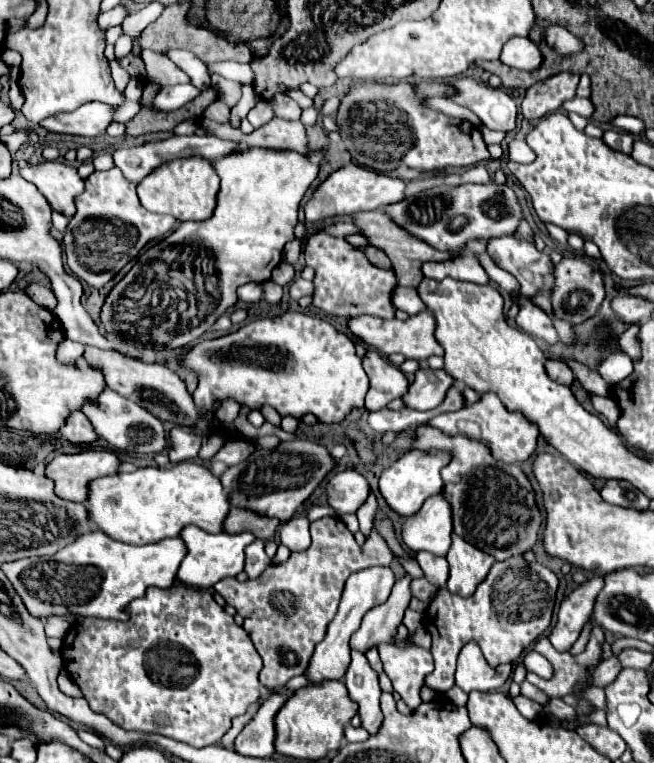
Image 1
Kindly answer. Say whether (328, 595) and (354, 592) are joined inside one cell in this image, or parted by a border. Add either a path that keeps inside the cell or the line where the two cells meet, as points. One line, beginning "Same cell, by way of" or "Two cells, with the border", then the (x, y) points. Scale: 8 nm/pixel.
Two cells, with the border (315, 648), (325, 638), (327, 629), (337, 614), (340, 598), (342, 597), (347, 579), (353, 573), (369, 569), (369, 567), (390, 567)

